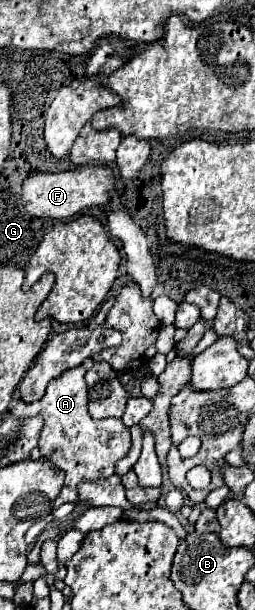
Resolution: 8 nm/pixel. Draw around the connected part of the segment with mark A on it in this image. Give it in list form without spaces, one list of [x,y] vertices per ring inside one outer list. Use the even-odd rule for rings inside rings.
[[[73,367],[65,371],[59,379],[49,383],[43,399],[41,399],[41,417],[43,429],[39,435],[39,451],[45,459],[49,459],[57,469],[65,471],[65,485],[55,499],[55,507],[63,503],[79,503],[79,485],[83,481],[99,481],[107,479],[115,473],[115,463],[129,453],[131,437],[129,427],[117,417],[107,417],[95,421],[87,411],[87,390],[85,385],[85,367]]]

